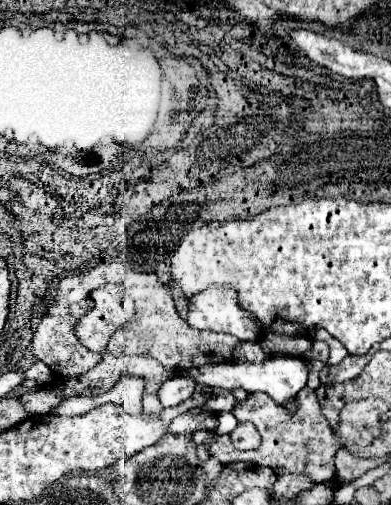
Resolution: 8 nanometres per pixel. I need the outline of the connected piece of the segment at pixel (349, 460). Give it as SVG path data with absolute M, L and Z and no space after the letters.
M338 450L336 454L336 470L340 484L346 484L346 480L356 480L360 474L368 472L372 468L372 458L356 458L348 450Z

